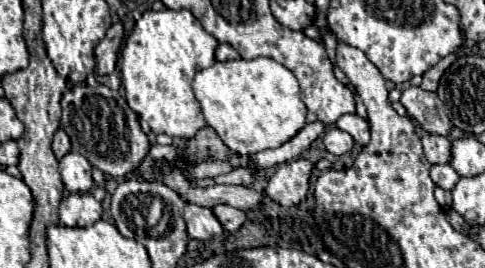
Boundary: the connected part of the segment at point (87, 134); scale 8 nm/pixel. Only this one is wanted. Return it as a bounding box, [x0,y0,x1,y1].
[61,84,149,178]

